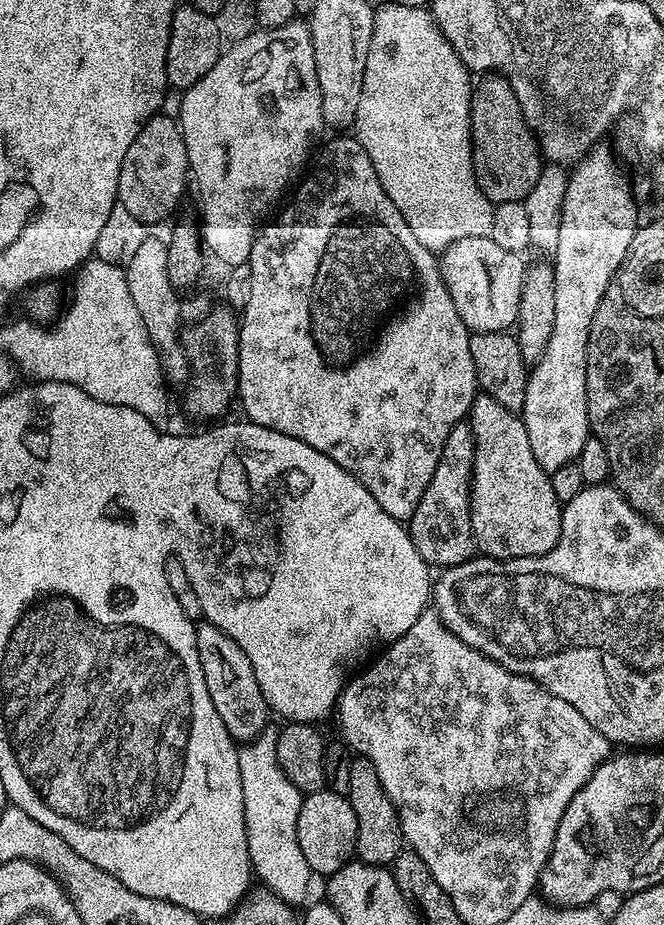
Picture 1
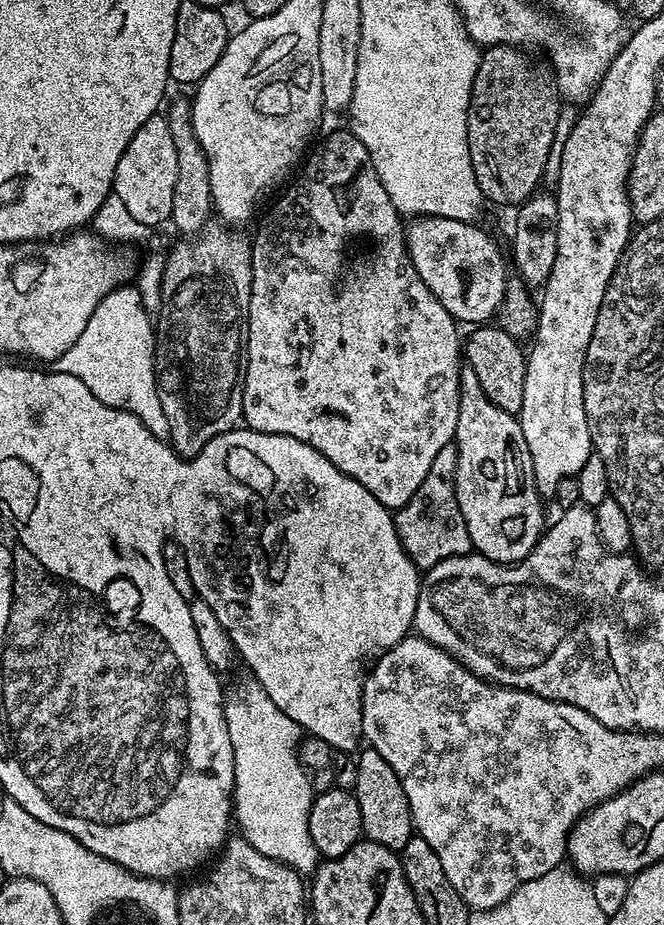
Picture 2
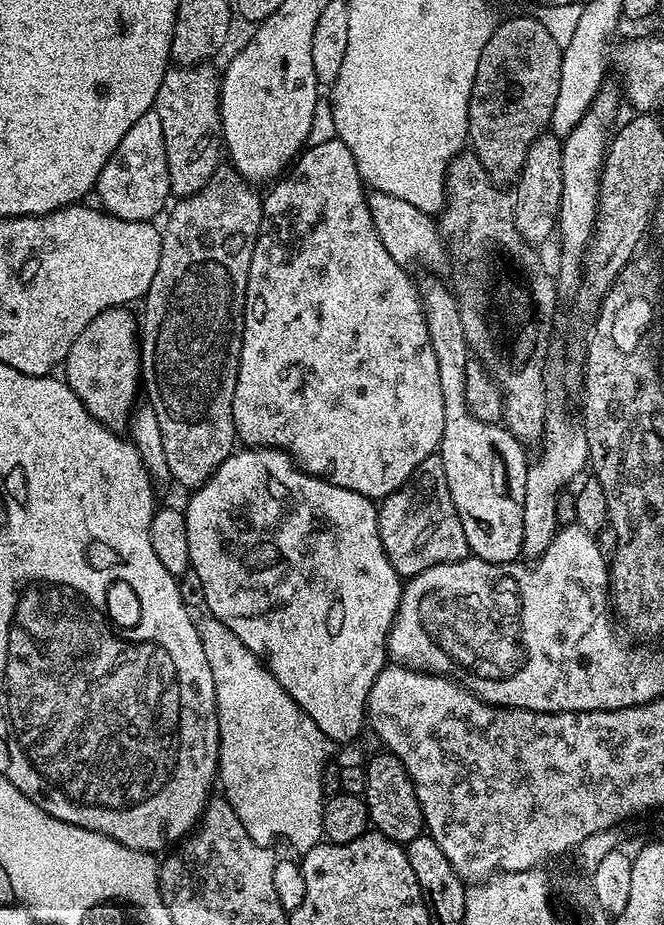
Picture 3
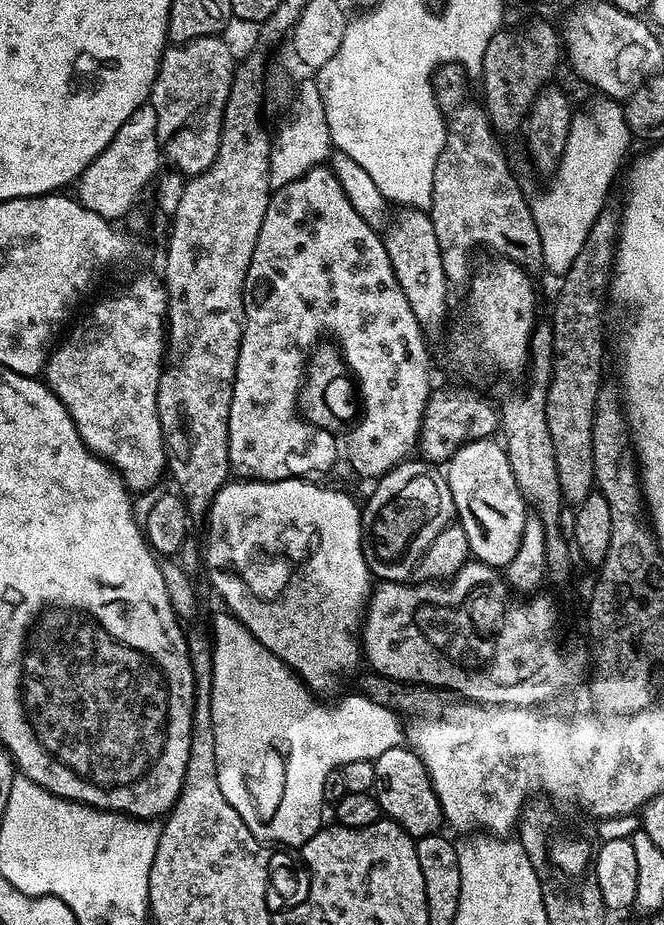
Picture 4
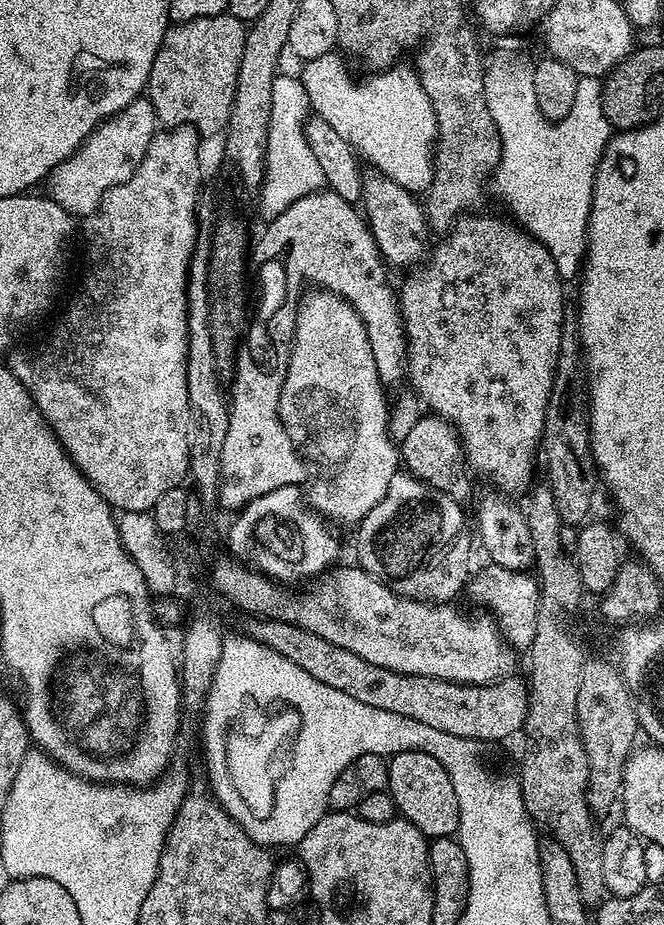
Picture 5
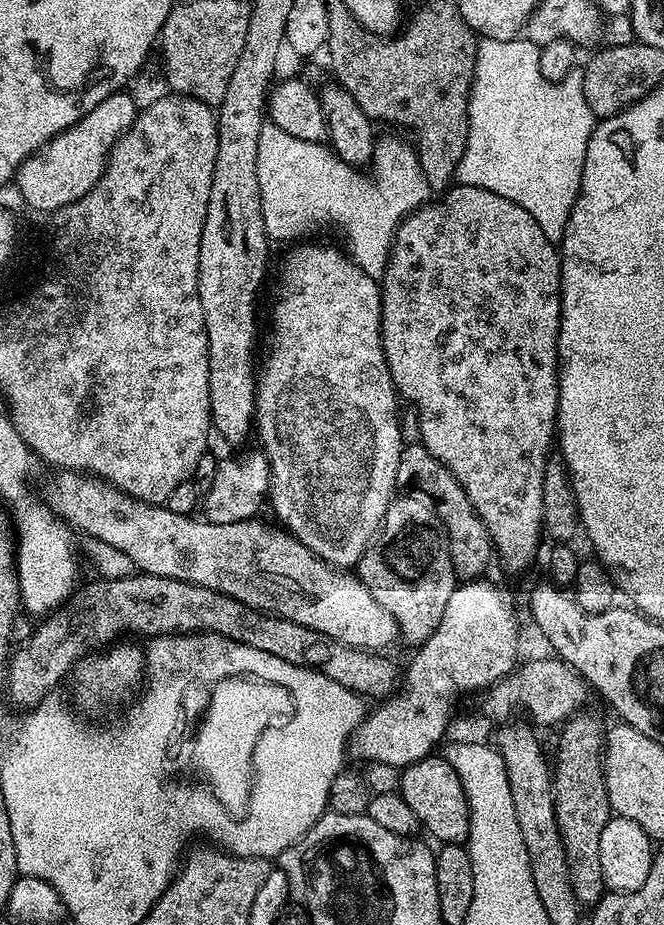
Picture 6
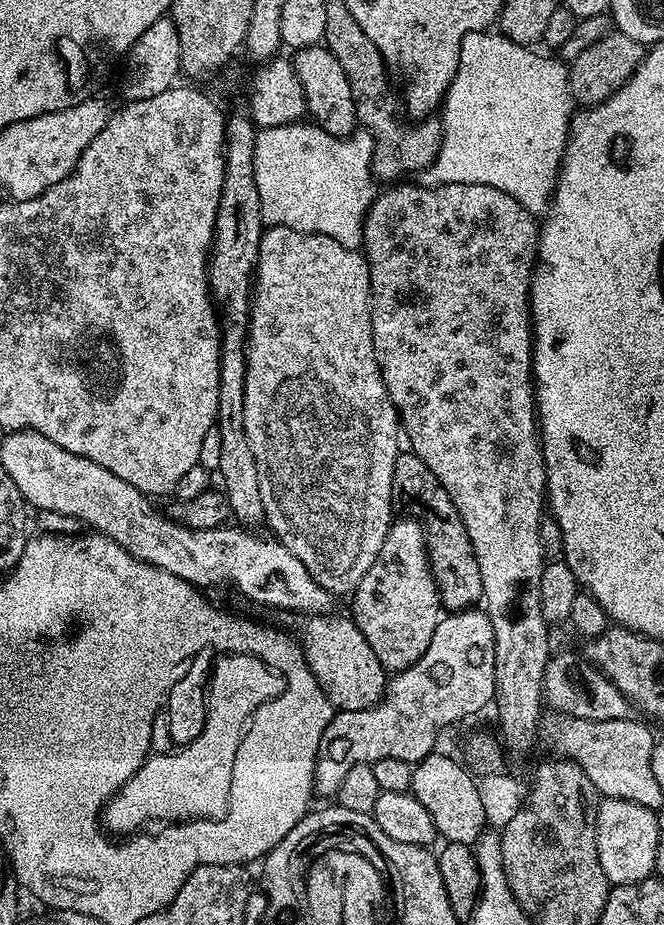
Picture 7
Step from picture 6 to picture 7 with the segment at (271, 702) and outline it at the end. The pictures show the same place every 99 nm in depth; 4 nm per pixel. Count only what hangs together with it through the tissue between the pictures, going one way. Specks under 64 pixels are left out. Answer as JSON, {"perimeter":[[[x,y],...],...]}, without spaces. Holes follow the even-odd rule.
{"perimeter":[[[243,652],[219,655],[208,683],[202,733],[174,754],[162,752],[147,757],[104,806],[103,827],[111,835],[128,836],[139,831],[140,826],[158,820],[171,824],[224,819],[228,813],[234,758],[246,725],[261,705],[284,692],[284,686],[283,676],[257,656]]]}

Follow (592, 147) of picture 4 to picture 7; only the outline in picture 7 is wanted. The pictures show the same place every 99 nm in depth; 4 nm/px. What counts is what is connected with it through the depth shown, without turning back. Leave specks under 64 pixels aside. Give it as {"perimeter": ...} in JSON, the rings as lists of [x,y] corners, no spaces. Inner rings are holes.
{"perimeter":[[[496,30],[468,32],[460,43],[458,70],[448,89],[452,91],[452,120],[484,120],[484,183],[482,186],[494,186],[498,190],[510,194],[510,198],[517,200],[528,212],[540,214],[540,211],[543,213],[554,199],[556,182],[560,174],[560,163],[564,160],[564,150],[568,146],[568,129],[574,115],[574,101],[572,91],[568,88],[568,64],[559,58],[551,60],[550,57],[543,56],[542,53],[536,51],[540,50],[533,50],[531,47],[507,40]]]}

